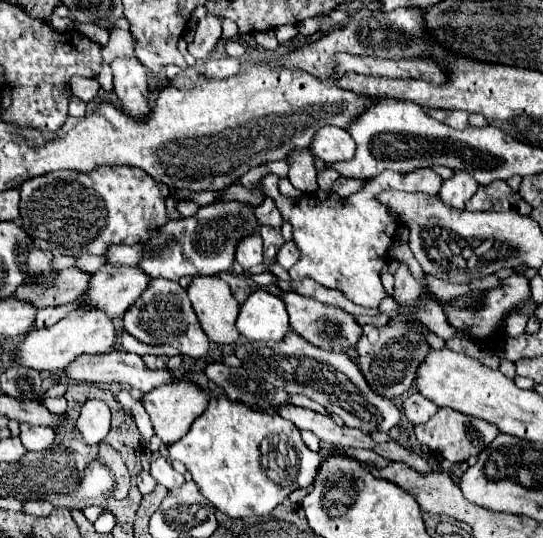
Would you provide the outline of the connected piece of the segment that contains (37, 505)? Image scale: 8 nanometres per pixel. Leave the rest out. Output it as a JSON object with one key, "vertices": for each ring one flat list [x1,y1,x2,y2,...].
{"vertices":[[30,500,30,502,24,502,24,510,26,514,32,514,32,516,50,516,50,512,54,510,54,506,46,500]]}

